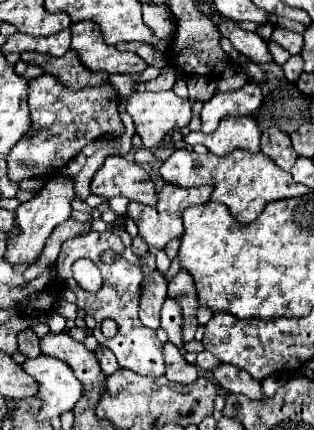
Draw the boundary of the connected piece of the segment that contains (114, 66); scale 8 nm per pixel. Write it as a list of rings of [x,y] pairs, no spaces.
[[[79,21],[71,25],[71,49],[79,55],[81,63],[93,73],[107,75],[135,75],[145,71],[143,59],[135,53],[121,53],[109,47],[93,21]]]

